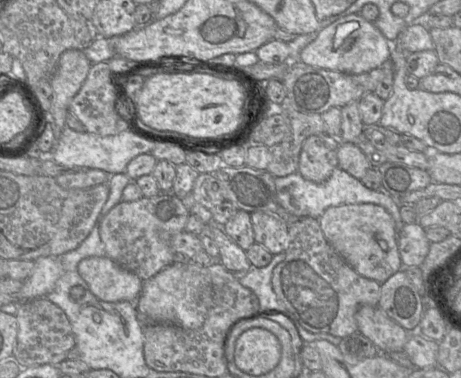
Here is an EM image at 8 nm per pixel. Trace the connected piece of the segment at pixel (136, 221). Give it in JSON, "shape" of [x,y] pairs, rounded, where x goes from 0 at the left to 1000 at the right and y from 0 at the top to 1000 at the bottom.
{"shape":[[[347,508],[338,519],[310,519],[282,534],[262,529],[217,593],[215,616],[230,677],[315,743],[384,685],[369,632],[373,622],[401,608],[410,569],[395,529],[375,508]]]}

